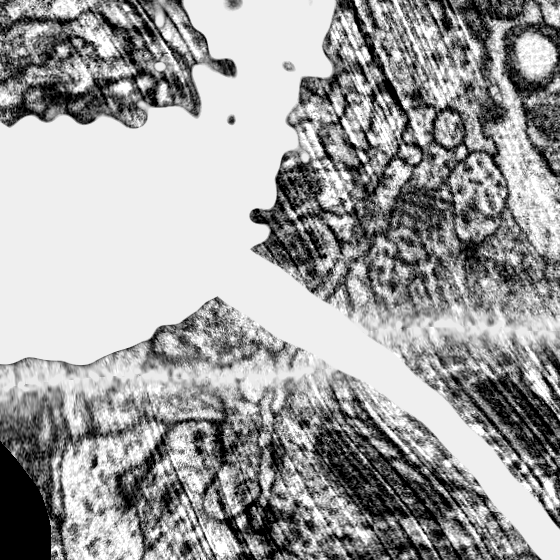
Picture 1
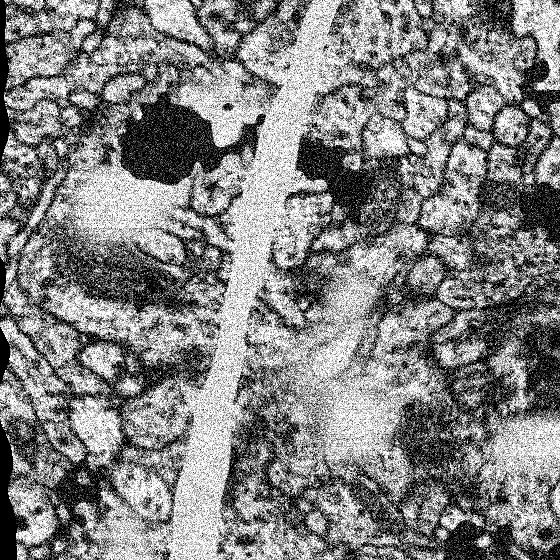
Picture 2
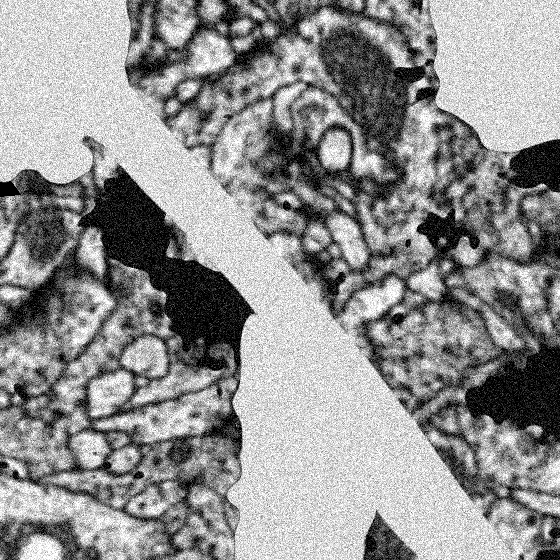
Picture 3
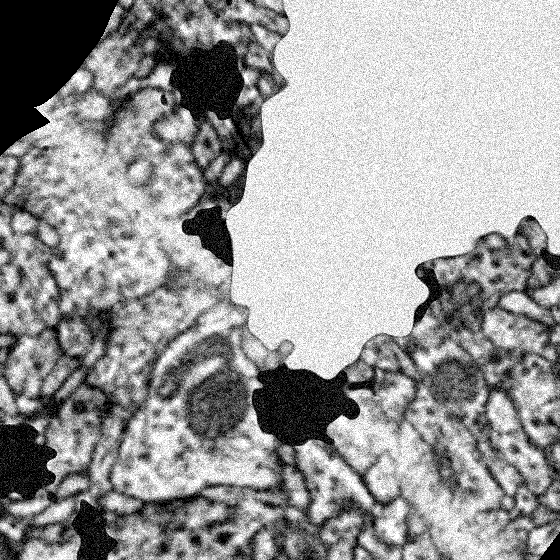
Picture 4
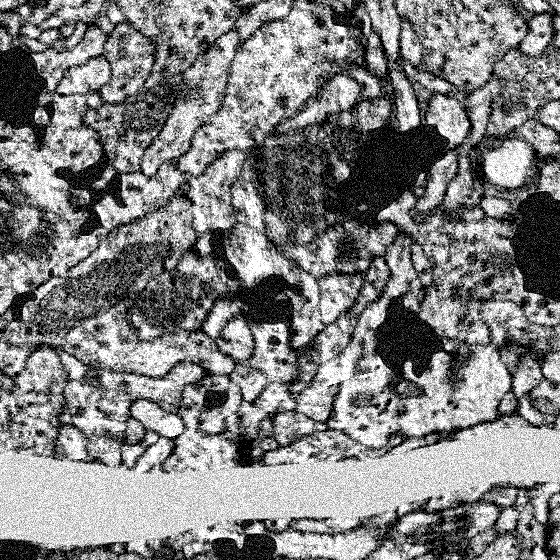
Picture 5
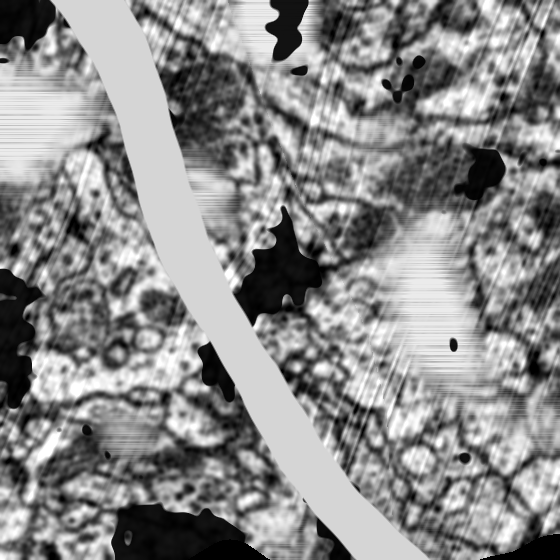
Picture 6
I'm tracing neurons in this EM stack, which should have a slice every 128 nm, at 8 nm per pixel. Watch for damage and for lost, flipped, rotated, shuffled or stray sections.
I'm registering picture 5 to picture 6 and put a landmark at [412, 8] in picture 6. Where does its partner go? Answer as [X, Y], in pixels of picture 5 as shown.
[85, 124]

